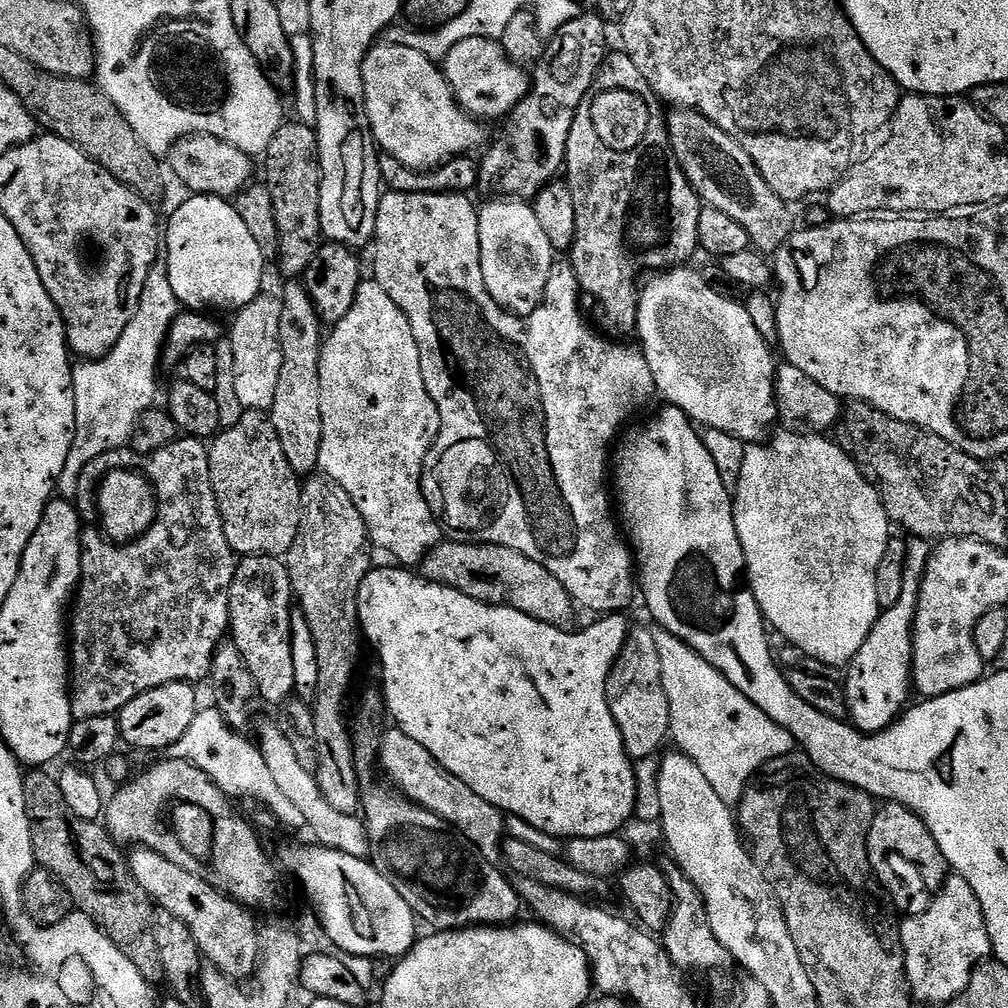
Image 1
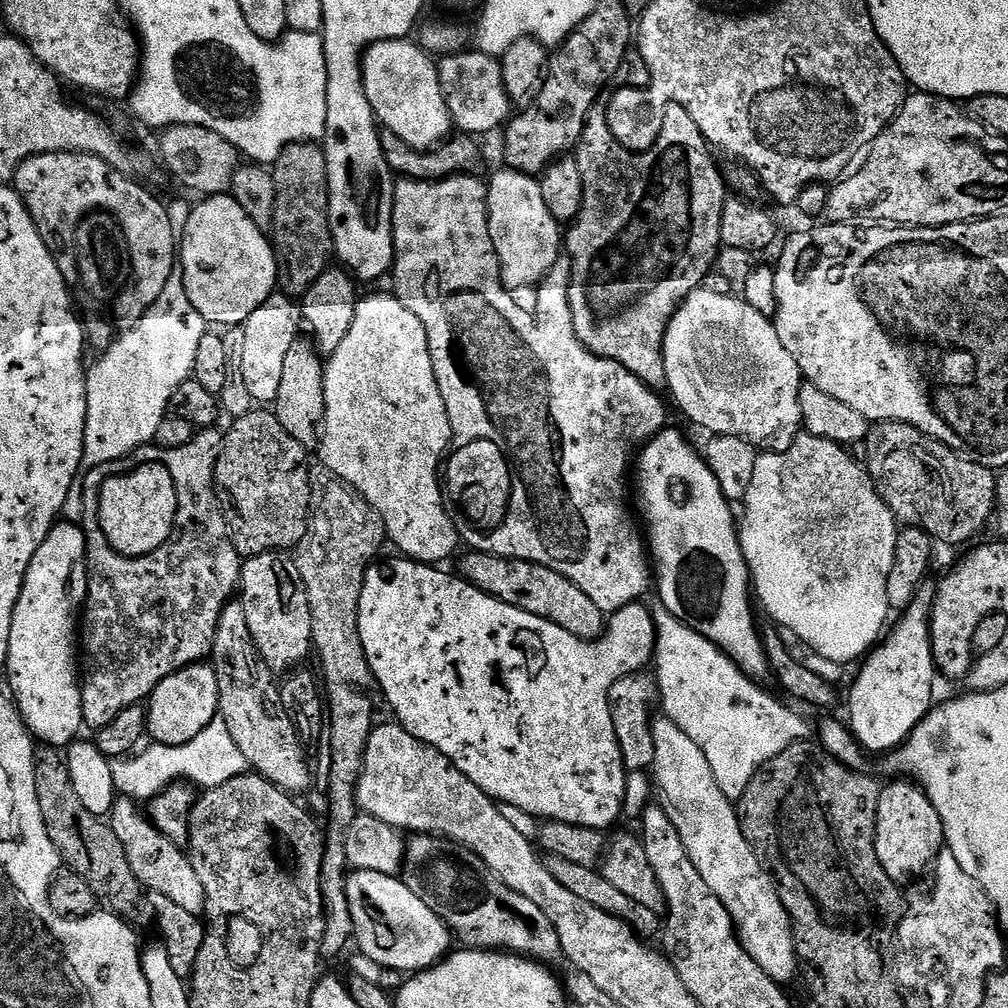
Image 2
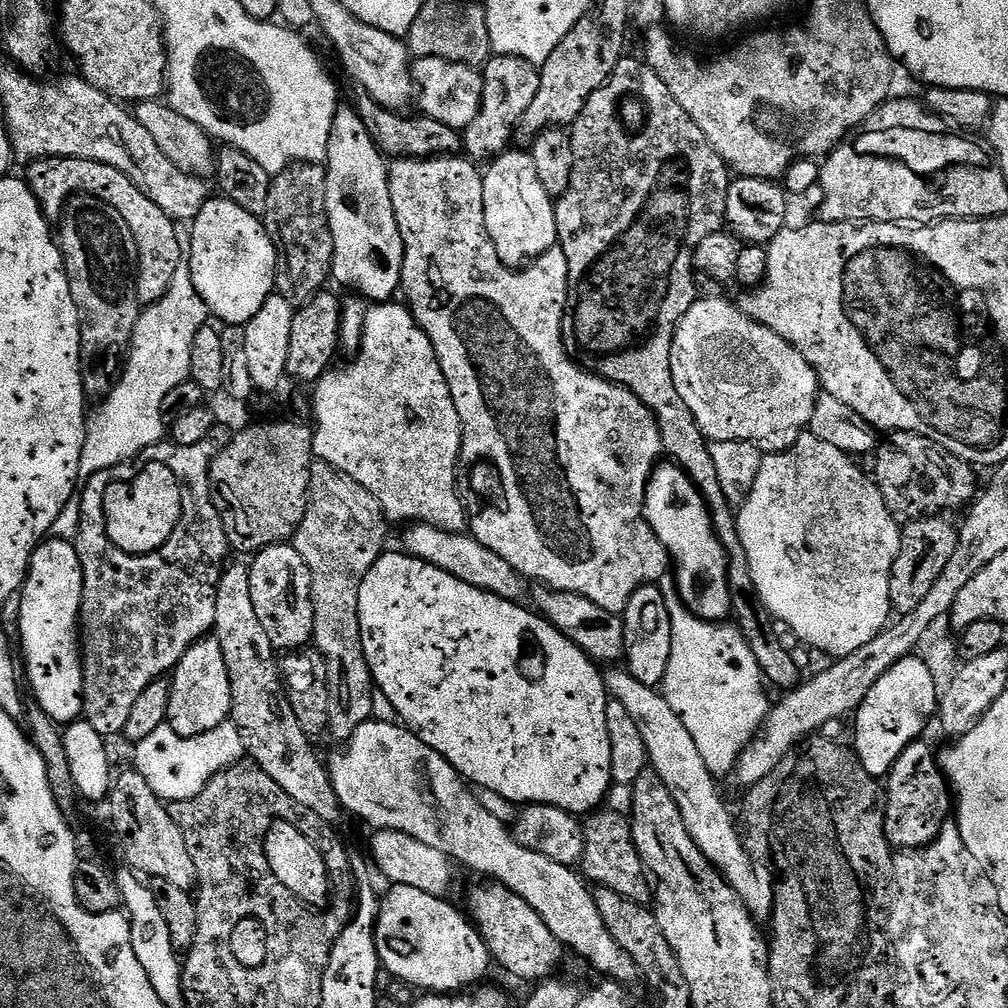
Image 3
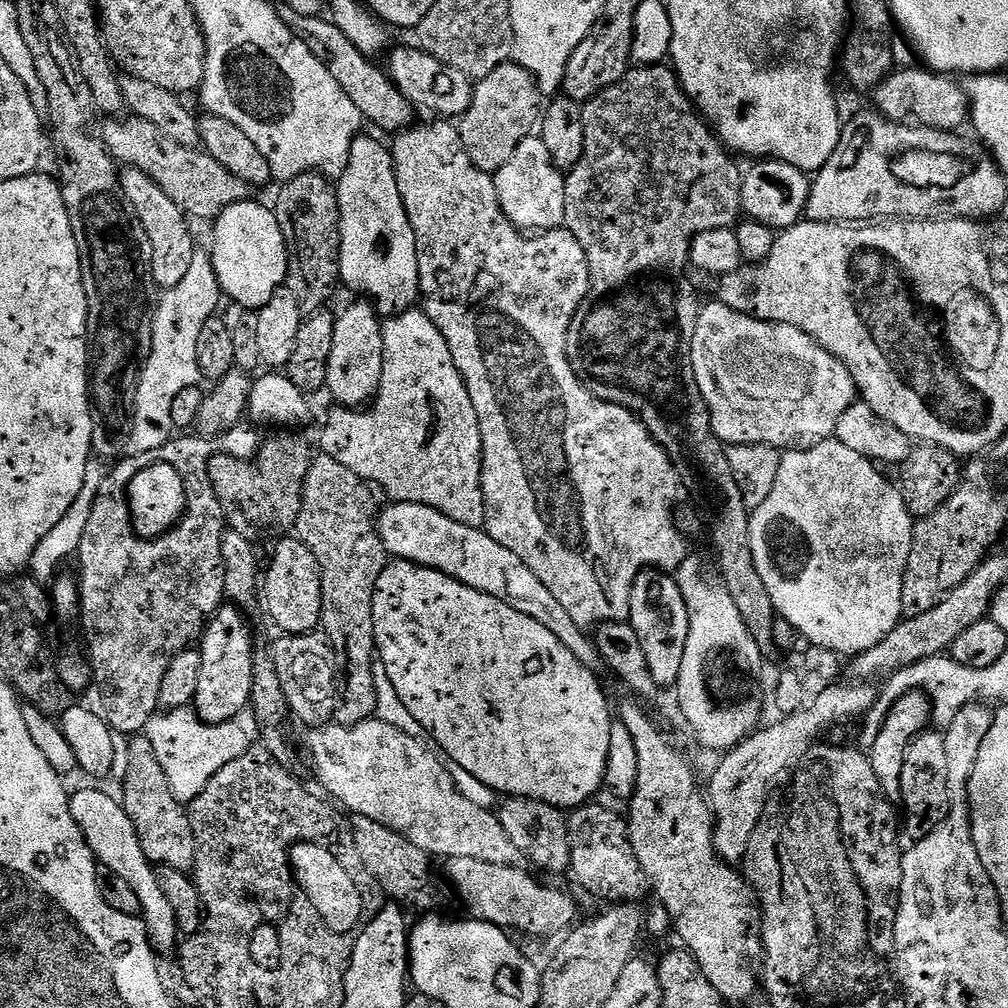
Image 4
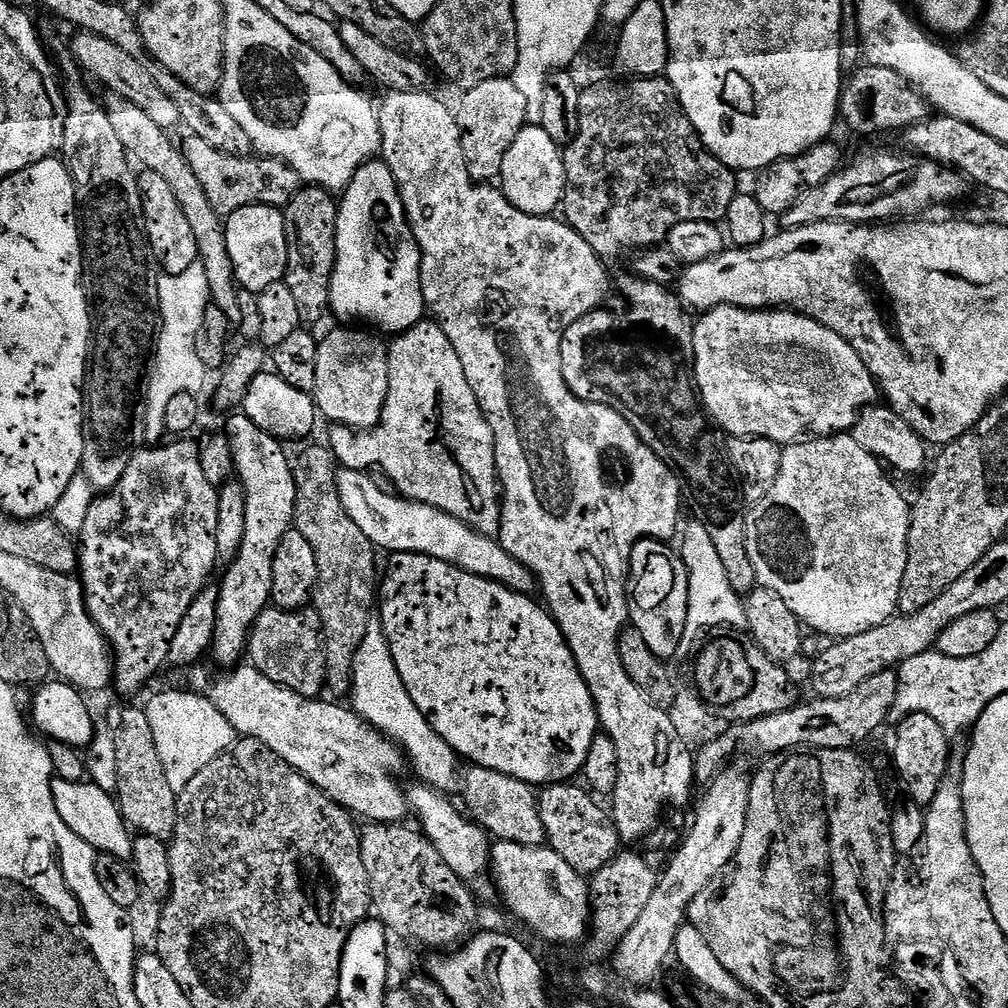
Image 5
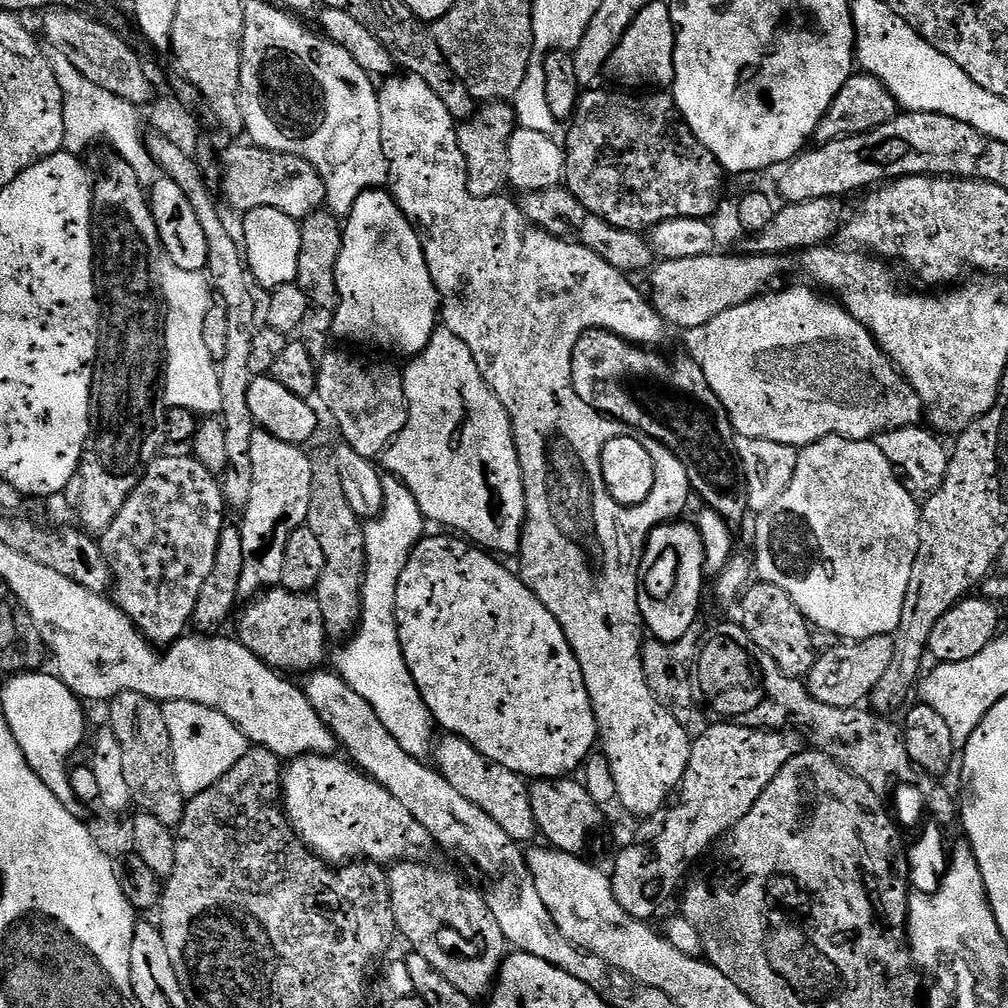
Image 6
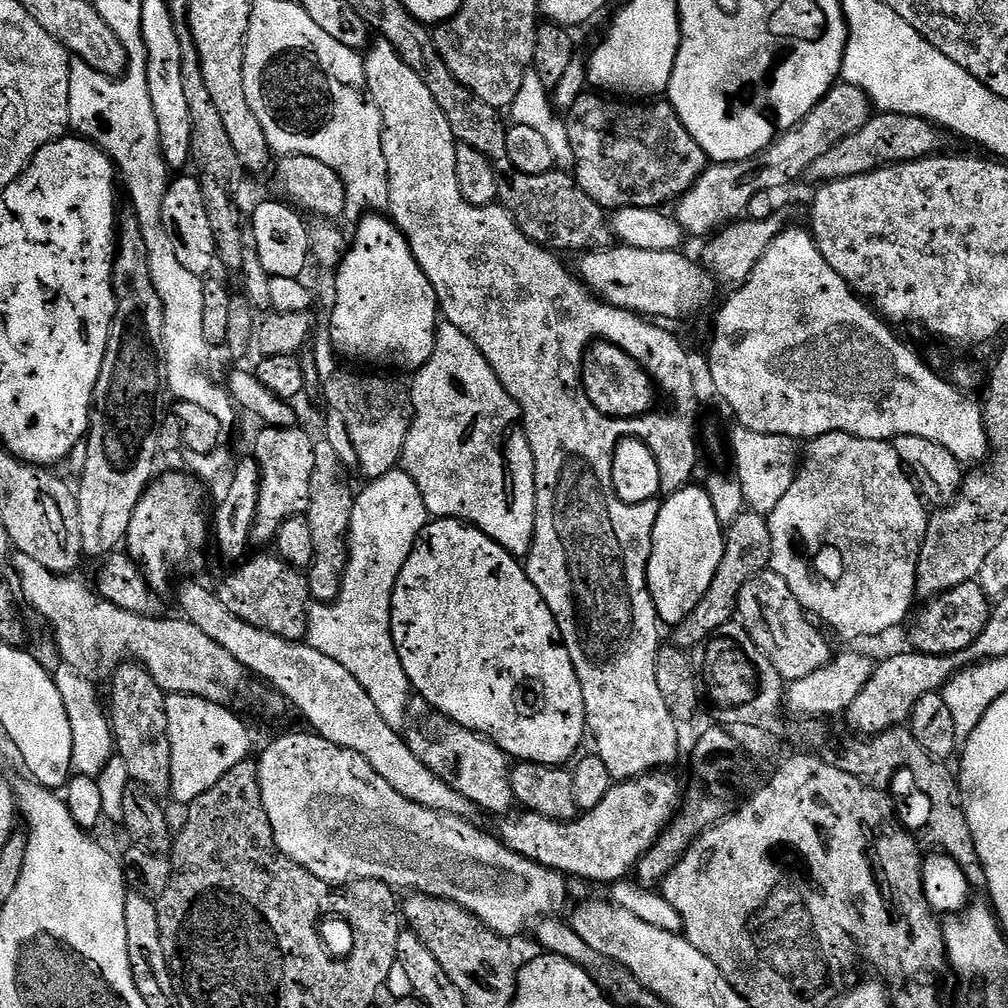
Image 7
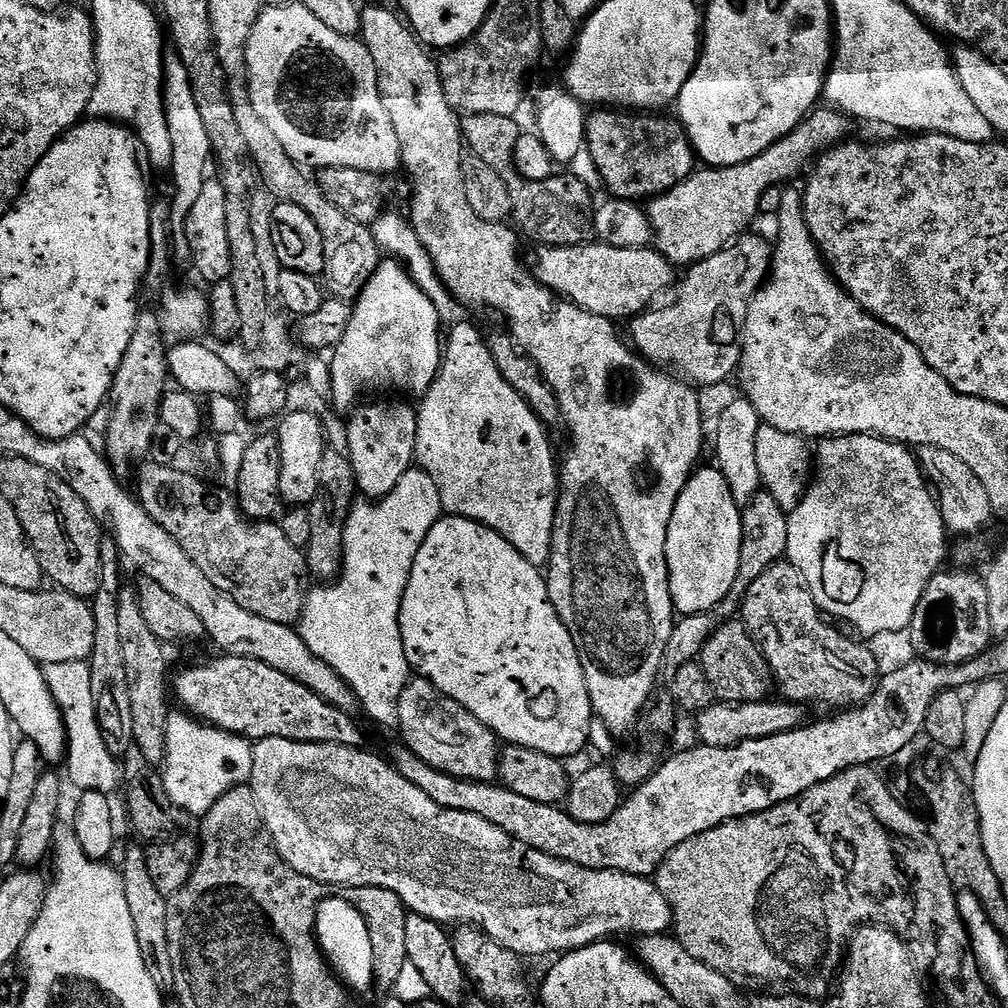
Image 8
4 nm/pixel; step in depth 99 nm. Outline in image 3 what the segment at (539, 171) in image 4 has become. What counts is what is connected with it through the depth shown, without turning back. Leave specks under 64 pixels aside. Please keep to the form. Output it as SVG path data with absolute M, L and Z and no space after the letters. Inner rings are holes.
M518 148L511 149L497 156L487 168L483 173L486 228L504 264L517 270L523 269L539 261L540 256L549 252L551 248L557 247L556 205L553 197L548 196L546 187L538 176L531 153Z

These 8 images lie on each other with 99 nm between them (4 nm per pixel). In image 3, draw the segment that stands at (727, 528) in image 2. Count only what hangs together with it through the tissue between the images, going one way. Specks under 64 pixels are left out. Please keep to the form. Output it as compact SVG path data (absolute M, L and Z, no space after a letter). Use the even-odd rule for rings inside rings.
M664 462L653 472L652 477L648 480L648 489L646 490L646 498L644 499L644 517L648 519L648 524L654 530L654 534L658 534L662 546L668 548L671 563L674 565L674 576L676 572L676 592L680 595L677 596L679 603L683 604L689 612L693 612L699 620L706 620L709 622L727 621L724 619L729 619L730 613L732 612L732 591L728 585L728 555L724 552L722 542L716 537L716 531L712 528L712 515L708 513L708 508L704 505L704 496L697 490L692 479L689 478L681 468L676 467L676 465L671 462Z

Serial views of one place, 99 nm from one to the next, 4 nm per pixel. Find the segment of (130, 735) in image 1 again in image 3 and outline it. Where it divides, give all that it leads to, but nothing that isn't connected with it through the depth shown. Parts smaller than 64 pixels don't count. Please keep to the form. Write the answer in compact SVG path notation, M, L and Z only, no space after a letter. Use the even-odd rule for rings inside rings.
M214 638L197 640L190 650L186 650L171 673L170 685L166 724L180 736L201 736L219 724L229 723L232 715L230 674L226 670L222 646Z

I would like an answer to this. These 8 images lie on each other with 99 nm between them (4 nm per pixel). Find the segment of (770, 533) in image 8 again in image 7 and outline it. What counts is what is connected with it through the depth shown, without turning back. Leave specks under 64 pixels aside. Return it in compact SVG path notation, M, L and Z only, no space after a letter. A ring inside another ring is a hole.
M751 510L741 512L740 517L727 525L724 537L724 557L710 590L698 602L698 606L681 622L675 625L675 647L685 650L699 649L707 645L708 641L726 625L733 623L740 607L740 595L742 586L750 582L771 565L772 551L770 550L770 526L767 519L761 513Z

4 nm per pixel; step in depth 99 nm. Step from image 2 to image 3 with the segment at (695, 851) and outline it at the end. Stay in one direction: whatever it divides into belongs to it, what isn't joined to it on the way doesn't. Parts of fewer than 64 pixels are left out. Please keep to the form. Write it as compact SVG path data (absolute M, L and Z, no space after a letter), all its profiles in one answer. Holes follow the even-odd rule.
M608 666L603 669L603 674L604 686L608 690L609 697L622 702L622 706L626 706L626 714L630 714L630 718L634 718L634 726L638 726L638 734L642 734L642 742L646 742L651 771L655 772L656 776L666 786L666 790L670 790L670 794L682 814L682 822L686 822L686 830L692 841L698 846L698 850L702 850L702 854L711 862L712 867L716 868L729 886L739 894L753 920L757 922L771 921L774 881L767 867L758 867L757 861L753 860L752 856L744 849L737 821L736 824L732 821L732 816L728 813L728 808L724 805L719 790L716 789L717 777L712 775L712 771L708 769L706 762L702 762L702 754L698 754L698 746L694 746L694 738L690 738L690 730L682 722L682 718L678 718L678 714L674 714L674 706L670 706L670 702L665 698L663 691L656 689L655 692L648 685L651 683L645 682L639 676L632 675L627 667Z

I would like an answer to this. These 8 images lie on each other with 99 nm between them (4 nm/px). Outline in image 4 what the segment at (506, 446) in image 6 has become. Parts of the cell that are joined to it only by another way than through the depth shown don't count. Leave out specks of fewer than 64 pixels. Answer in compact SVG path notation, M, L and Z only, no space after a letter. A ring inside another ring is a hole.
M409 310L398 316L387 317L383 321L380 334L384 347L384 361L382 362L380 385L376 388L374 399L363 410L343 406L333 407L333 412L325 418L324 429L320 432L319 451L323 455L342 462L342 466L346 466L346 470L354 470L354 474L358 474L361 480L369 485L375 486L377 484L389 496L387 498L389 501L397 504L430 506L434 510L446 514L446 518L454 518L454 522L462 522L471 528L483 528L484 498L480 494L480 427L477 415L474 414L473 403L470 402L470 396L464 385L464 379L460 377L459 370L454 366L450 348L446 346L446 340L442 338L442 334L434 326L434 322L430 322L422 310Z

